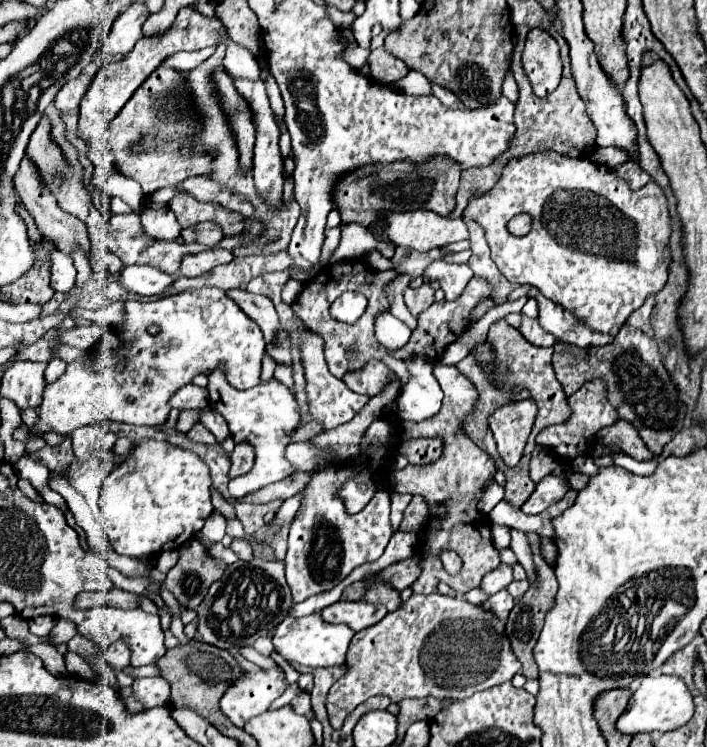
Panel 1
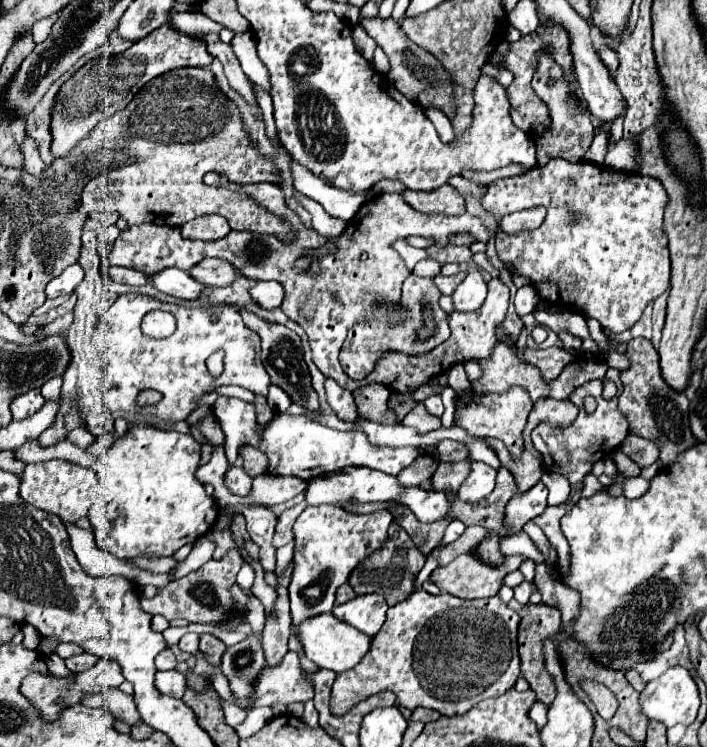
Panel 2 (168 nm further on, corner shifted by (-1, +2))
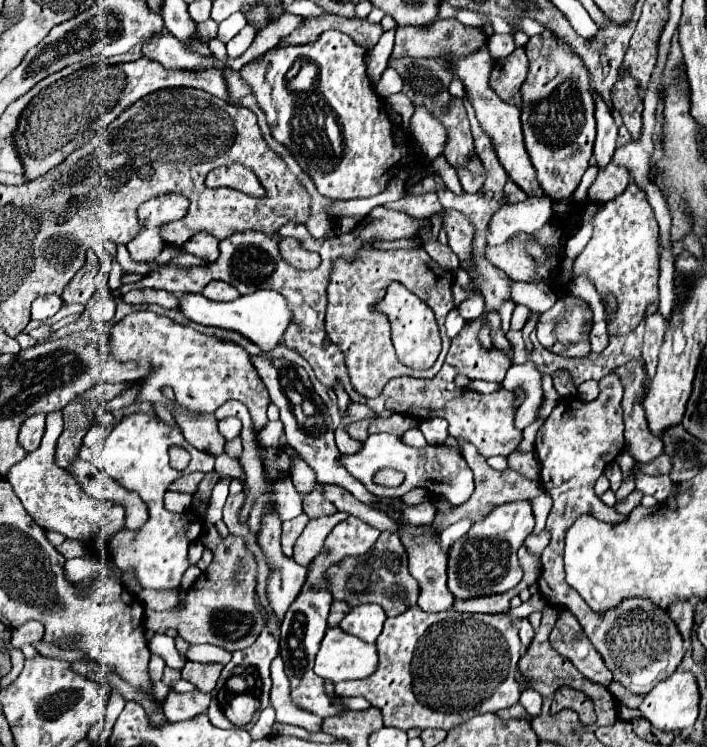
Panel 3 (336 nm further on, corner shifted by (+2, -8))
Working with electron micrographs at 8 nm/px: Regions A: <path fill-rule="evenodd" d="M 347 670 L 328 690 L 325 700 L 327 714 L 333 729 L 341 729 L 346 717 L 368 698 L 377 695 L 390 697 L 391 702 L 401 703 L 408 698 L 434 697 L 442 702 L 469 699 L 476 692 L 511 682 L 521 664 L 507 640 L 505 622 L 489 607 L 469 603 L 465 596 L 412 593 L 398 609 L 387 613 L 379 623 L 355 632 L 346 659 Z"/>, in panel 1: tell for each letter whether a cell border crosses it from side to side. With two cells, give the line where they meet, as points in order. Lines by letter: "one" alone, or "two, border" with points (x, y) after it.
A: one

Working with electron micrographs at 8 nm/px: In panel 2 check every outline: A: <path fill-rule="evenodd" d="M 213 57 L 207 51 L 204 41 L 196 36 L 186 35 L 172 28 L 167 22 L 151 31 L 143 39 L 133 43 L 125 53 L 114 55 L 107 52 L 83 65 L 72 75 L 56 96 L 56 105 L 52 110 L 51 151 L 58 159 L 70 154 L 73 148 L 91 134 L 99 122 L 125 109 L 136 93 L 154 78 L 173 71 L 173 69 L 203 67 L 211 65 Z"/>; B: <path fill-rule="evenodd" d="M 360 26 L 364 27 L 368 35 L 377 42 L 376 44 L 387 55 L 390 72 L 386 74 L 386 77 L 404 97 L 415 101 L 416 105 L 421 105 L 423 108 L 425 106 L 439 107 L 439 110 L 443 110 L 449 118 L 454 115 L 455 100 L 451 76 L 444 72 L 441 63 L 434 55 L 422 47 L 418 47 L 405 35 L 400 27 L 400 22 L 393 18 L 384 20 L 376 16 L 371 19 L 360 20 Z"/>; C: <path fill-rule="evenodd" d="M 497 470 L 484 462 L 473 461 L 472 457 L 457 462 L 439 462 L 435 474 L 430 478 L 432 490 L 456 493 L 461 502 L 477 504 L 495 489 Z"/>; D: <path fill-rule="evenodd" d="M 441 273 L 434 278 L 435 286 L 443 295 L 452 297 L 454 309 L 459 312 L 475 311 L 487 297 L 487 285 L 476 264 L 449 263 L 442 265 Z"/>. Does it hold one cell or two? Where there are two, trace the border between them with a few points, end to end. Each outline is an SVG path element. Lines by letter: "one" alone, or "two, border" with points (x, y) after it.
A: one
B: one
C: two, border (473, 461), (470, 465), (470, 471), (459, 486), (456, 494)
D: two, border (440, 274), (453, 275), (457, 272), (464, 274), (464, 277), (456, 285), (451, 295)

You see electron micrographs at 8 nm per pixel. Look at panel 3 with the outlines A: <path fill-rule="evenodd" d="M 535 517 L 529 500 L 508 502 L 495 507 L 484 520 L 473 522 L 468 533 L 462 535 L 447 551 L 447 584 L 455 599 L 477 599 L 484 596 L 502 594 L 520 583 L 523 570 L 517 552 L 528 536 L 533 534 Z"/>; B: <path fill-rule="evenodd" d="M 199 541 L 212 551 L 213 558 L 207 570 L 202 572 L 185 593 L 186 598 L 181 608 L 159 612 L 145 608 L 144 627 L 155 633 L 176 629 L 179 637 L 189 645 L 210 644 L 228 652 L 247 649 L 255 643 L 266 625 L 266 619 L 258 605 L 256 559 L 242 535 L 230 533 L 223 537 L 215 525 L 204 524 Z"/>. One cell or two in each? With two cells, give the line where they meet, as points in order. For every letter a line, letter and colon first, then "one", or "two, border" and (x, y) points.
A: one
B: one

